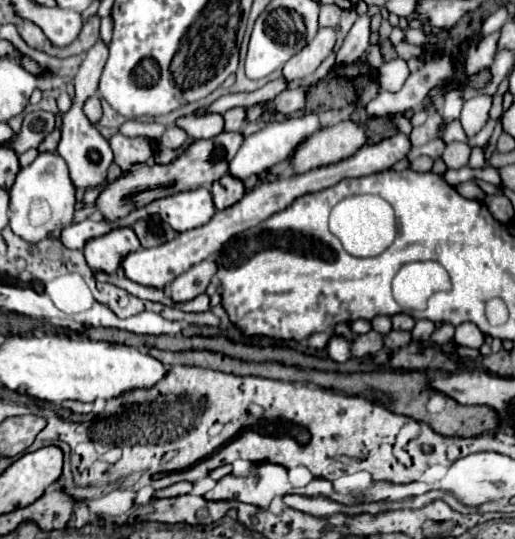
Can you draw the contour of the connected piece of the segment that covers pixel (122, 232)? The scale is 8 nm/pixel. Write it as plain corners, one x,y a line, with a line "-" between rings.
117,227
101,237
93,237
85,243
83,253
93,271
115,273
119,269
121,259
129,253
139,249
141,243
131,227

